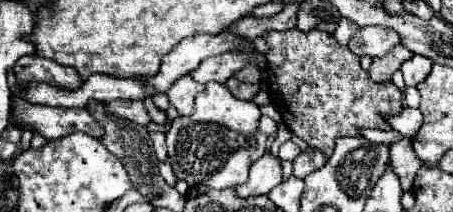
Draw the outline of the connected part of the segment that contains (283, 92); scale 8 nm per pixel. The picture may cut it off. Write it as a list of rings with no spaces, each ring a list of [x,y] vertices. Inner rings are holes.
[[[288,29],[288,31],[268,31],[264,37],[270,45],[266,59],[268,59],[268,85],[272,103],[282,115],[286,127],[294,135],[304,139],[310,147],[316,147],[326,157],[330,157],[334,151],[334,143],[340,137],[356,137],[360,135],[360,129],[384,129],[384,131],[392,129],[386,117],[402,113],[400,89],[392,81],[374,83],[368,71],[360,67],[360,57],[352,53],[348,47],[336,45],[336,39],[330,33],[320,33],[320,31],[300,33],[298,29]]]

